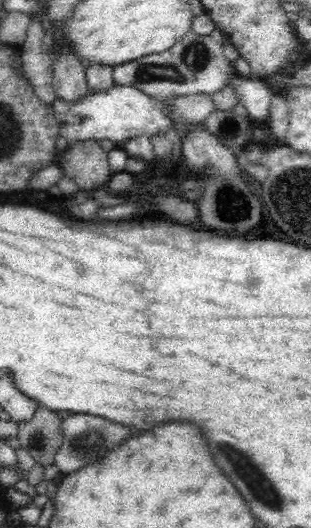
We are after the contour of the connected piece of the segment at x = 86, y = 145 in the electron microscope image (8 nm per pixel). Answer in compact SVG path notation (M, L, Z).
M83 141L83 143L75 143L71 147L67 147L57 158L65 177L73 179L82 191L94 191L100 187L104 187L110 181L112 172L109 171L107 165L107 151L103 151L99 147L97 141Z

